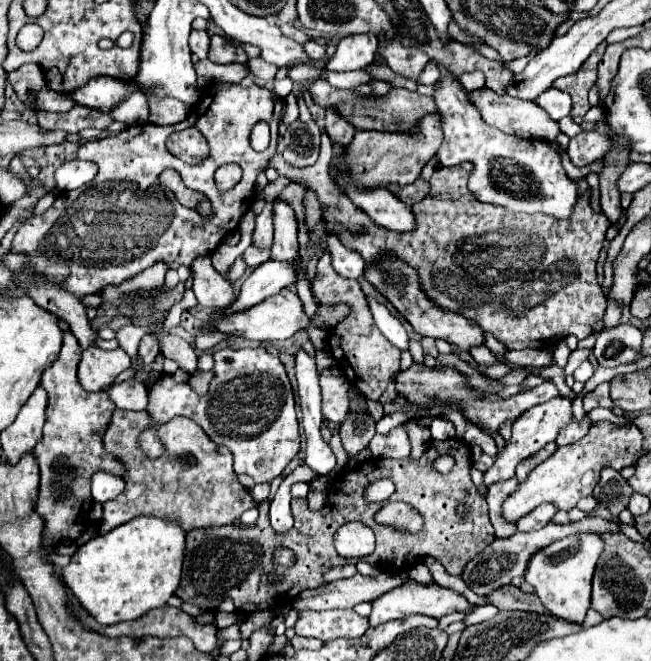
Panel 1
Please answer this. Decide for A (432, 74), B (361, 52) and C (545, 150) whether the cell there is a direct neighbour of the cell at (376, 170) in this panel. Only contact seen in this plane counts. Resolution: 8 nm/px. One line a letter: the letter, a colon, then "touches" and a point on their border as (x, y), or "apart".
A: apart
B: apart
C: touches (442, 130)

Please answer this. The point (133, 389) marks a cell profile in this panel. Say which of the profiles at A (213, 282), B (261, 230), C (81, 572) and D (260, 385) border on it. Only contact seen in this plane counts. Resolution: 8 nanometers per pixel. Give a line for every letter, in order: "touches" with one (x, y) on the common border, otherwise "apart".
A: apart
B: apart
C: apart
D: touches (147, 399)

